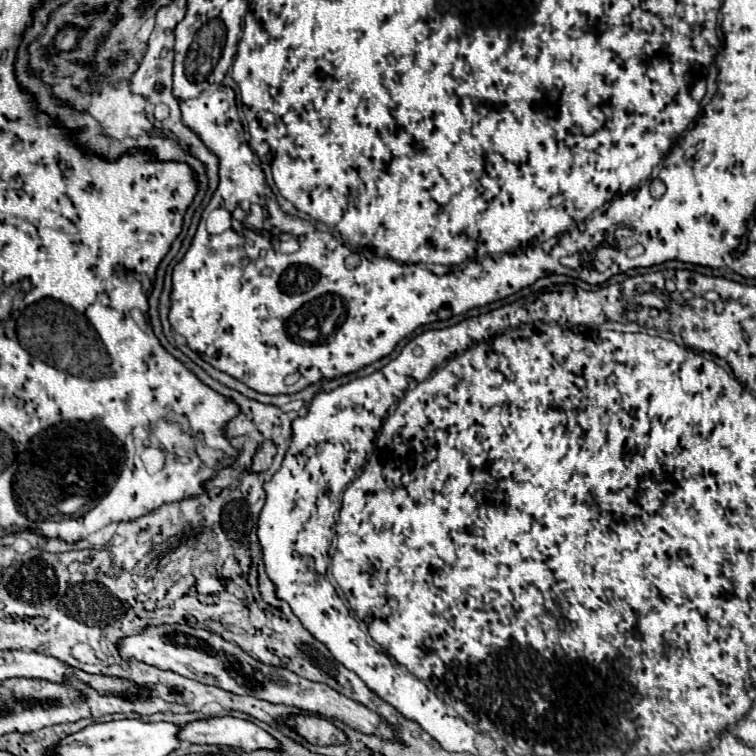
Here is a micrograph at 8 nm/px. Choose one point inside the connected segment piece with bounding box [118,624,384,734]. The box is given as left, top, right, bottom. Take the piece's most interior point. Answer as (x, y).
(198, 654)

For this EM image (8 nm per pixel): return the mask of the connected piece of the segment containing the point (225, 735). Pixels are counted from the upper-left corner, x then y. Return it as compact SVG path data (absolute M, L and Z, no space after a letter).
M232 716L186 722L180 726L180 742L232 746L248 752L256 748L278 748L278 742L254 722Z

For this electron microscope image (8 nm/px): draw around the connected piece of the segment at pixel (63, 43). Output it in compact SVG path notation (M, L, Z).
M64 28L56 38L56 46L62 50L72 50L76 44L76 38L78 38L78 32L74 32L72 28Z

